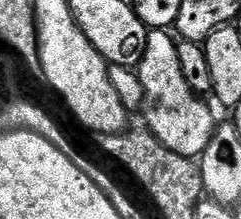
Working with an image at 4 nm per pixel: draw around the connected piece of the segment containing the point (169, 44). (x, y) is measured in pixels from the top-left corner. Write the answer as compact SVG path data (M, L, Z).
M167 30L148 31L145 42L145 58L137 69L143 87L141 115L147 119L146 131L156 136L169 150L182 156L198 158L203 155L209 138L213 138L217 119L211 113L204 97L194 92L181 74L181 61L177 59L179 49L176 37Z

